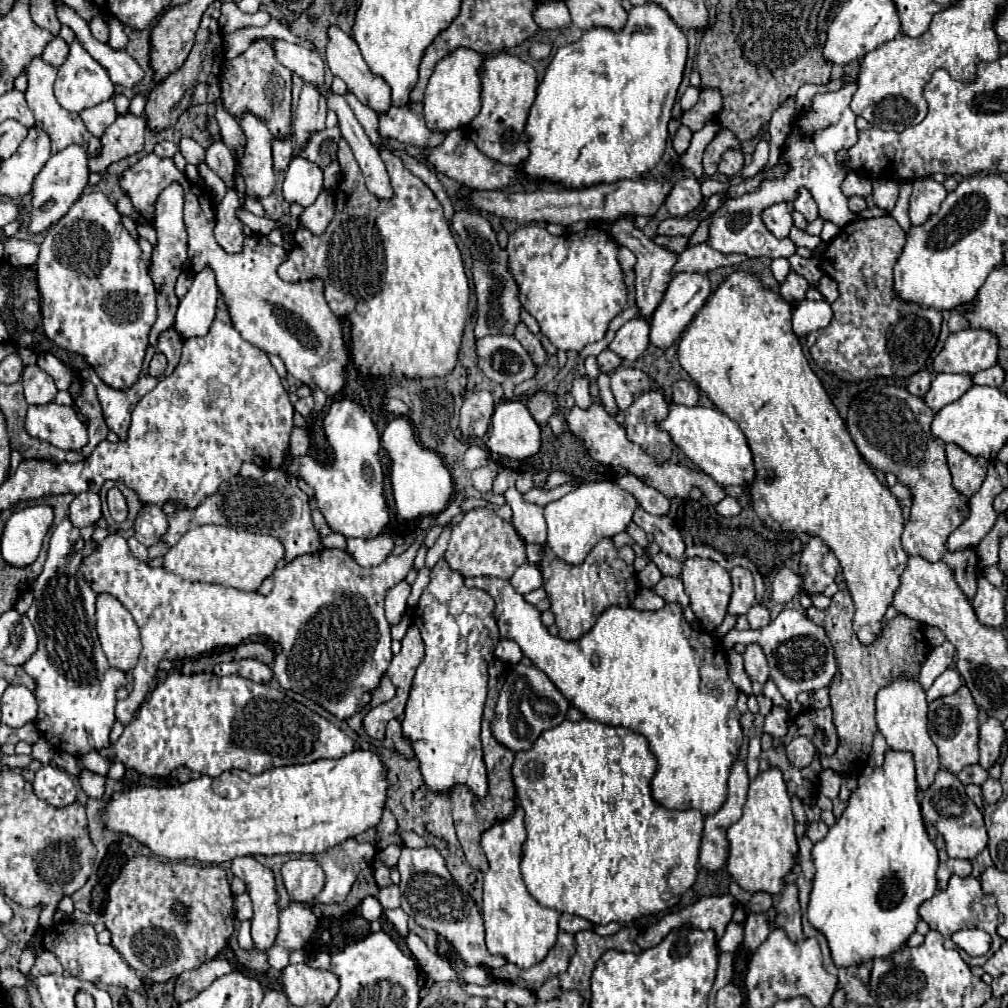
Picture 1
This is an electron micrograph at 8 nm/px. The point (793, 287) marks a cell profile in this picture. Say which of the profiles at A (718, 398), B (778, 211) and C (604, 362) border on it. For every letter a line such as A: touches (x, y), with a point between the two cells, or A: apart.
A: touches (786, 300)
B: apart
C: apart

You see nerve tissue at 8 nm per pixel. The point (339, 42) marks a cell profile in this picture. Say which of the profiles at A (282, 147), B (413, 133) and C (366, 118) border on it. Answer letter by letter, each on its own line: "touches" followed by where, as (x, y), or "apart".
A: apart
B: touches (386, 110)
C: touches (360, 101)

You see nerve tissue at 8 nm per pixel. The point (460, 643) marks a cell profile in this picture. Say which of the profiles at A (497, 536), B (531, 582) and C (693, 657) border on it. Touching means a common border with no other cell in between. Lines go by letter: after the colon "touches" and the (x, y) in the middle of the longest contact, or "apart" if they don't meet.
A: touches (452, 569)
B: apart
C: touches (492, 599)

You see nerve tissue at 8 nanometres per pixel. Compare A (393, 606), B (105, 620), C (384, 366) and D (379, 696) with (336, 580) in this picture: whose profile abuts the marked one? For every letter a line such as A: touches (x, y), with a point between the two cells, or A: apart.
A: touches (384, 600)
B: touches (132, 619)
C: apart
D: touches (376, 688)

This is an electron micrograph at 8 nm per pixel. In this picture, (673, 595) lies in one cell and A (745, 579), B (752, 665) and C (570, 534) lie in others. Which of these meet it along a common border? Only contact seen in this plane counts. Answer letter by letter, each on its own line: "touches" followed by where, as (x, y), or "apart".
A: apart
B: apart
C: apart

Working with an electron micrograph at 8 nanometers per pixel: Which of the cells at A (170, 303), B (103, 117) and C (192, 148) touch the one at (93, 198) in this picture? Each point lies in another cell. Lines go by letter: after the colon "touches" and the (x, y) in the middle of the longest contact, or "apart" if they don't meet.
A: touches (156, 304)
B: apart
C: apart

